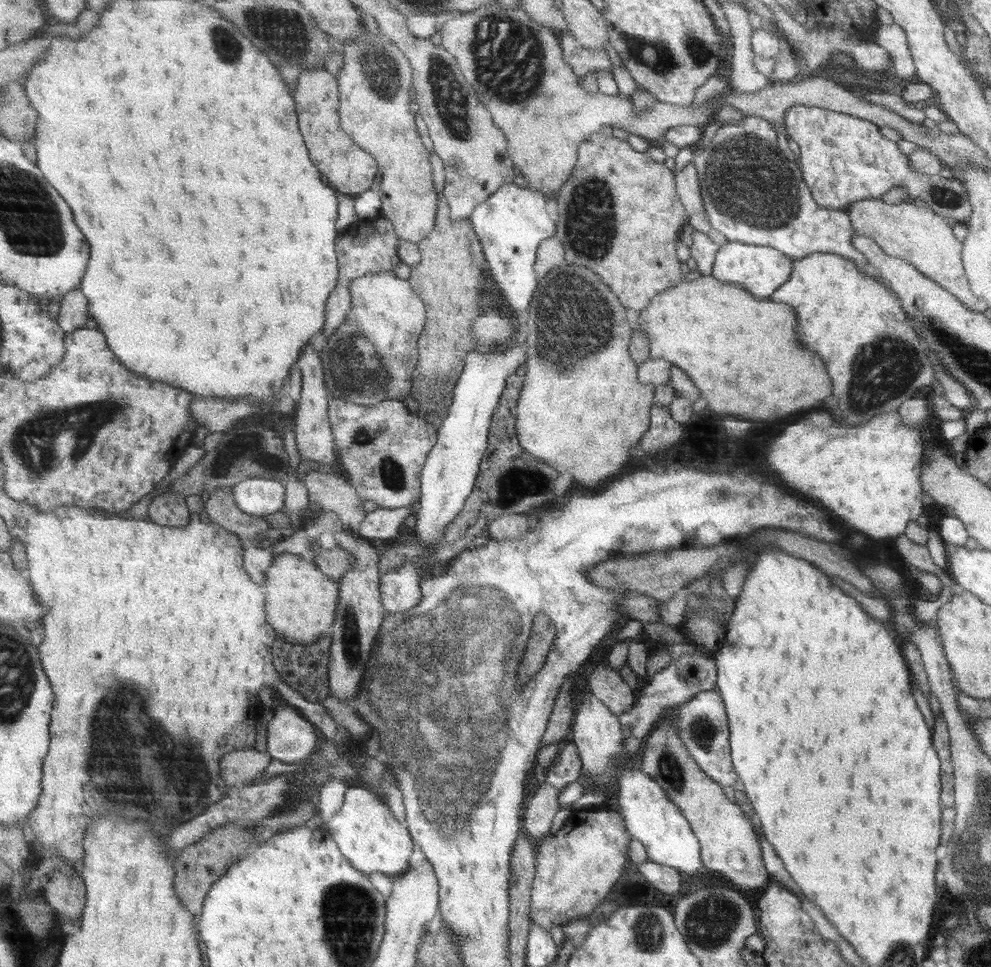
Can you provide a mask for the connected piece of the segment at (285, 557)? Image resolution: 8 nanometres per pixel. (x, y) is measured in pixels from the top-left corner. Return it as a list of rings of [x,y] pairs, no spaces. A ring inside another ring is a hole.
[[[285,552],[276,557],[267,570],[266,578],[266,612],[267,623],[278,631],[279,638],[291,644],[308,645],[319,641],[323,633],[330,632],[335,624],[335,616],[339,608],[339,583],[319,570],[319,566],[306,554],[297,555]]]

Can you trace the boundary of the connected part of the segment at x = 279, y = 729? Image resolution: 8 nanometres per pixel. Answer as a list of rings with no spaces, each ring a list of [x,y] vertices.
[[[281,706],[274,711],[267,726],[267,748],[271,758],[299,764],[315,756],[321,735],[309,720],[295,712],[295,707]]]

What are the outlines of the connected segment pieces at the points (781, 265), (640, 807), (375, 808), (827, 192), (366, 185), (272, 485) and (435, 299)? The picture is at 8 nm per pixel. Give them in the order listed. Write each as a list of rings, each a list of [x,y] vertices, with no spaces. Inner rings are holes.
[[[725,241],[715,253],[710,275],[720,282],[735,282],[739,287],[750,291],[756,299],[768,299],[773,291],[789,279],[791,261],[770,246]]]
[[[642,768],[625,770],[618,778],[617,795],[620,813],[626,819],[627,830],[630,832],[630,836],[641,841],[647,847],[651,861],[675,867],[675,869],[691,876],[703,866],[701,846],[690,822],[687,820],[686,815],[683,814],[681,807],[667,797],[666,790],[651,775],[645,773]]]
[[[353,784],[346,787],[341,808],[323,827],[330,832],[351,864],[367,875],[376,872],[399,874],[409,867],[414,838],[407,826],[403,826],[393,816],[389,806],[372,789],[367,790]]]
[[[793,105],[785,111],[782,128],[786,137],[795,141],[799,147],[797,168],[800,169],[803,182],[807,185],[811,198],[820,207],[844,210],[851,202],[867,200],[867,198],[879,199],[890,188],[903,188],[903,192],[907,192],[911,201],[916,198],[921,200],[925,207],[939,216],[954,218],[959,223],[965,223],[969,218],[971,206],[967,200],[967,192],[956,177],[945,172],[932,175],[913,169],[909,165],[907,156],[897,148],[897,144],[883,138],[879,128],[868,120],[832,110]]]
[[[325,68],[305,70],[299,75],[297,87],[291,90],[299,114],[299,126],[302,136],[310,150],[311,160],[323,170],[331,186],[341,194],[356,196],[367,189],[376,188],[375,174],[379,173],[378,162],[374,155],[354,142],[343,130],[339,118],[339,82],[338,77],[330,74]]]
[[[249,478],[234,487],[237,505],[248,514],[260,519],[263,515],[282,511],[286,506],[286,486],[277,480]]]
[[[439,191],[439,208],[436,225],[429,233],[427,239],[419,243],[422,250],[422,259],[419,265],[410,269],[408,281],[411,286],[418,291],[419,296],[426,303],[427,324],[425,331],[418,340],[419,356],[421,364],[415,369],[412,398],[419,404],[419,415],[424,417],[436,429],[441,429],[443,420],[450,412],[451,403],[455,396],[455,387],[459,382],[459,377],[463,374],[463,369],[467,365],[469,353],[475,349],[485,350],[485,346],[479,343],[479,339],[473,333],[473,324],[479,316],[485,314],[485,308],[489,298],[485,298],[485,288],[495,288],[495,281],[492,272],[489,270],[486,255],[483,252],[481,239],[475,232],[475,227],[470,217],[465,217],[461,221],[455,221],[451,217],[451,208],[445,193]]]

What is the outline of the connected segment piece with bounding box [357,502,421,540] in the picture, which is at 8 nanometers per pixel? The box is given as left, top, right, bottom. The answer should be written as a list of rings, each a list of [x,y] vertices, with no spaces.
[[[414,502],[408,508],[403,509],[377,507],[373,512],[366,514],[357,533],[366,539],[391,540],[395,530],[403,525],[405,518],[414,513],[417,517],[420,509],[420,502]]]

